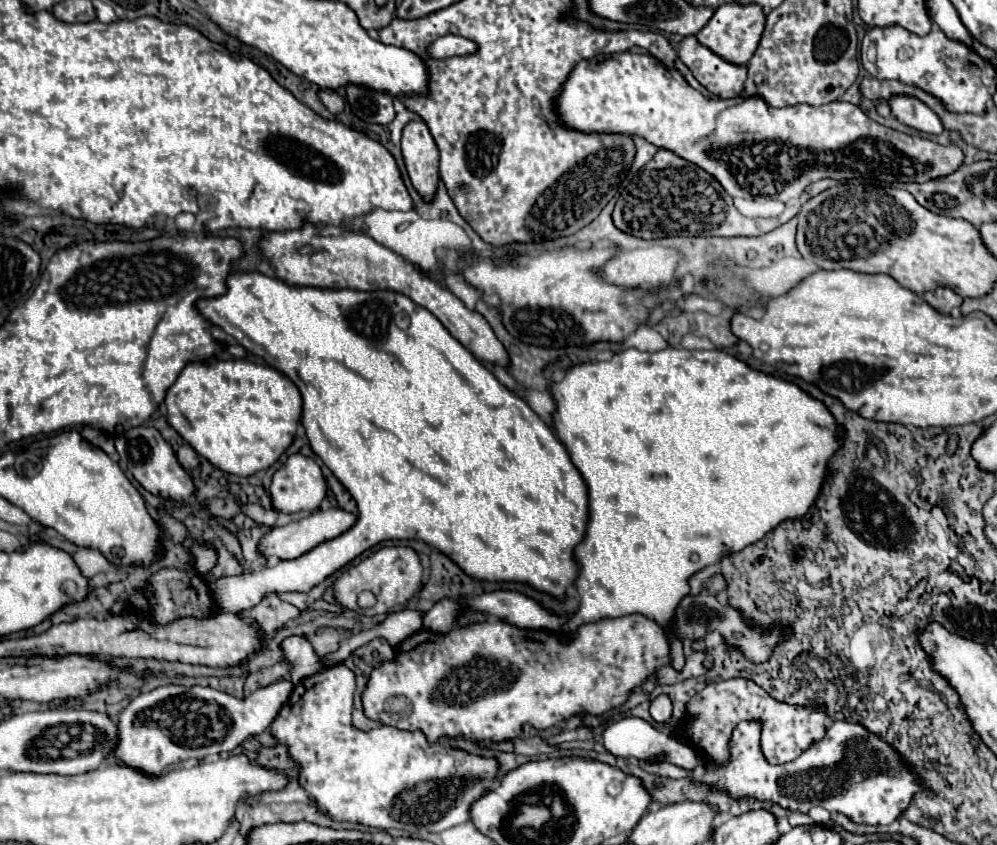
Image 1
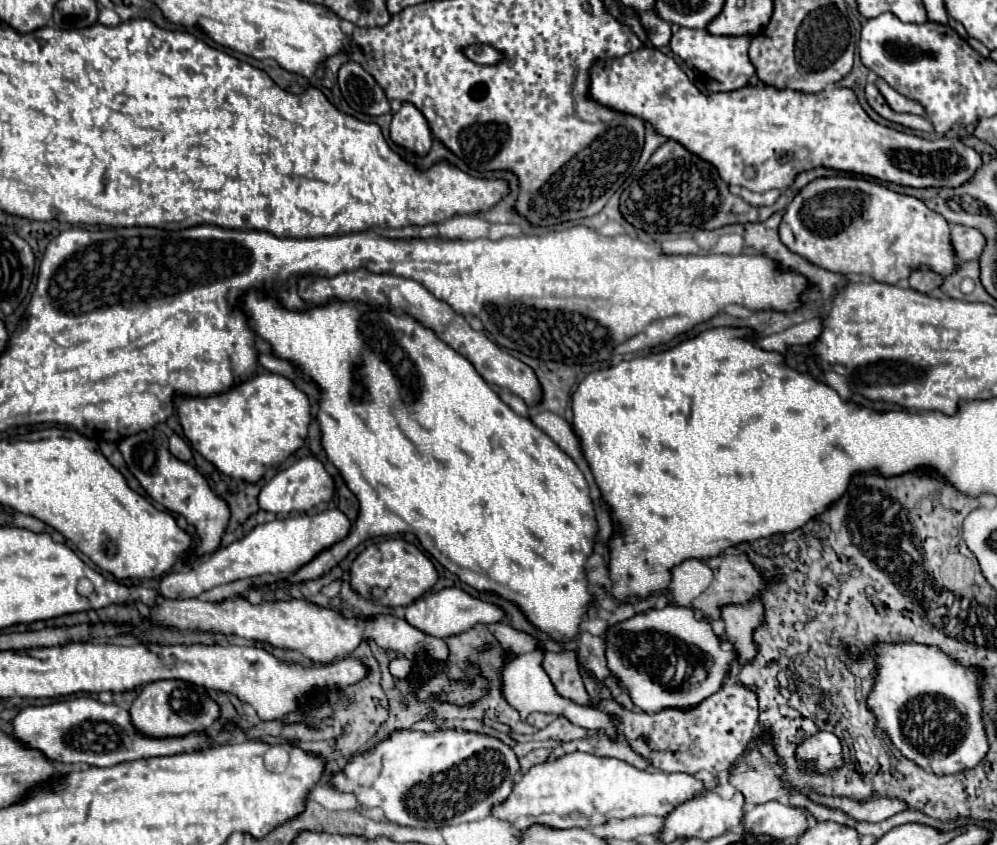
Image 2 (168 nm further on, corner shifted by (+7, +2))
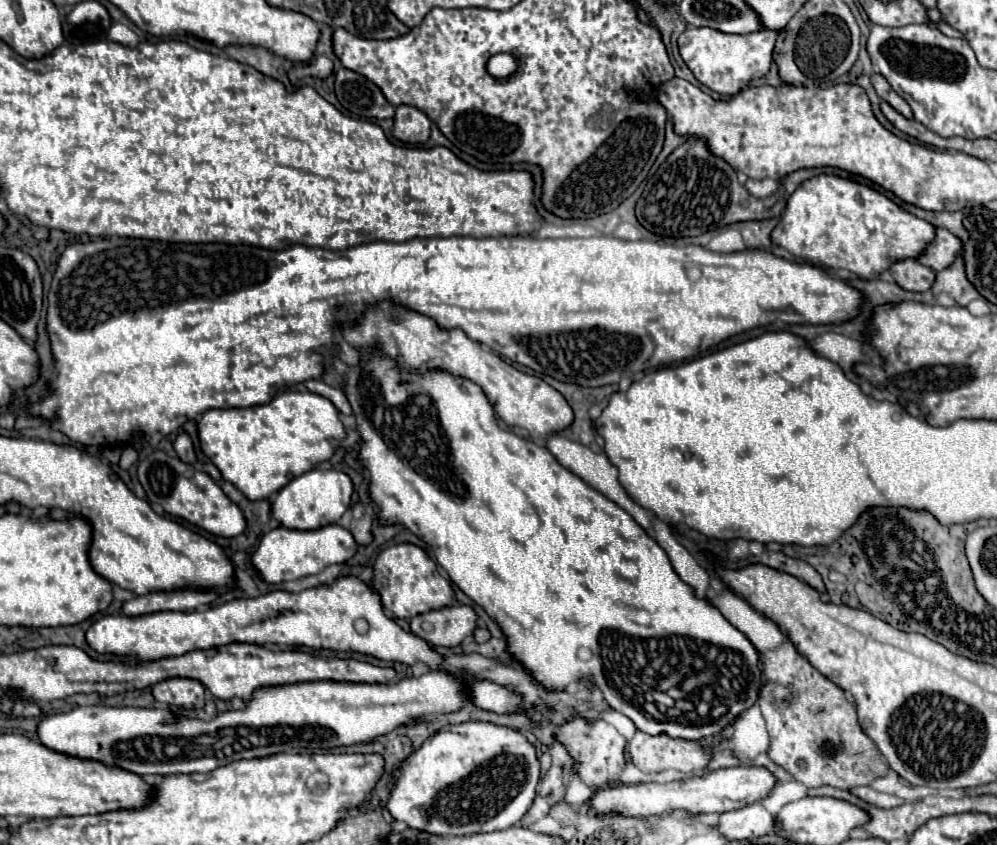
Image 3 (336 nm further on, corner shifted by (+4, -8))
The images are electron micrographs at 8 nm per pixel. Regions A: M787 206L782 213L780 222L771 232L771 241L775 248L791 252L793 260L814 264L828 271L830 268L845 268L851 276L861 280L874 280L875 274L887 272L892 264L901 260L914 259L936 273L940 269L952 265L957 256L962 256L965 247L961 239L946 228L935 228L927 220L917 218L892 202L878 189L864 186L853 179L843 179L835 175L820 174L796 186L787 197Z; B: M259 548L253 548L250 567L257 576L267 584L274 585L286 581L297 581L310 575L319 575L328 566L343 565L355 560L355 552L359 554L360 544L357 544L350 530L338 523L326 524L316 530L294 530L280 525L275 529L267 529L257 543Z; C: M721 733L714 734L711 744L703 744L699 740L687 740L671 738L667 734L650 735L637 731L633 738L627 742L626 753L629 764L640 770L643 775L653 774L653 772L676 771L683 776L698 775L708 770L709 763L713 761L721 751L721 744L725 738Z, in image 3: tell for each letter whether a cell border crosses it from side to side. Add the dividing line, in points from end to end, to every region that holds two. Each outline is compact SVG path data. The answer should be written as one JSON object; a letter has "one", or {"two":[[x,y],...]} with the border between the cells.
{"A":{"two":[[936,229],[934,237],[918,259]]},"B":"one","C":"one"}

